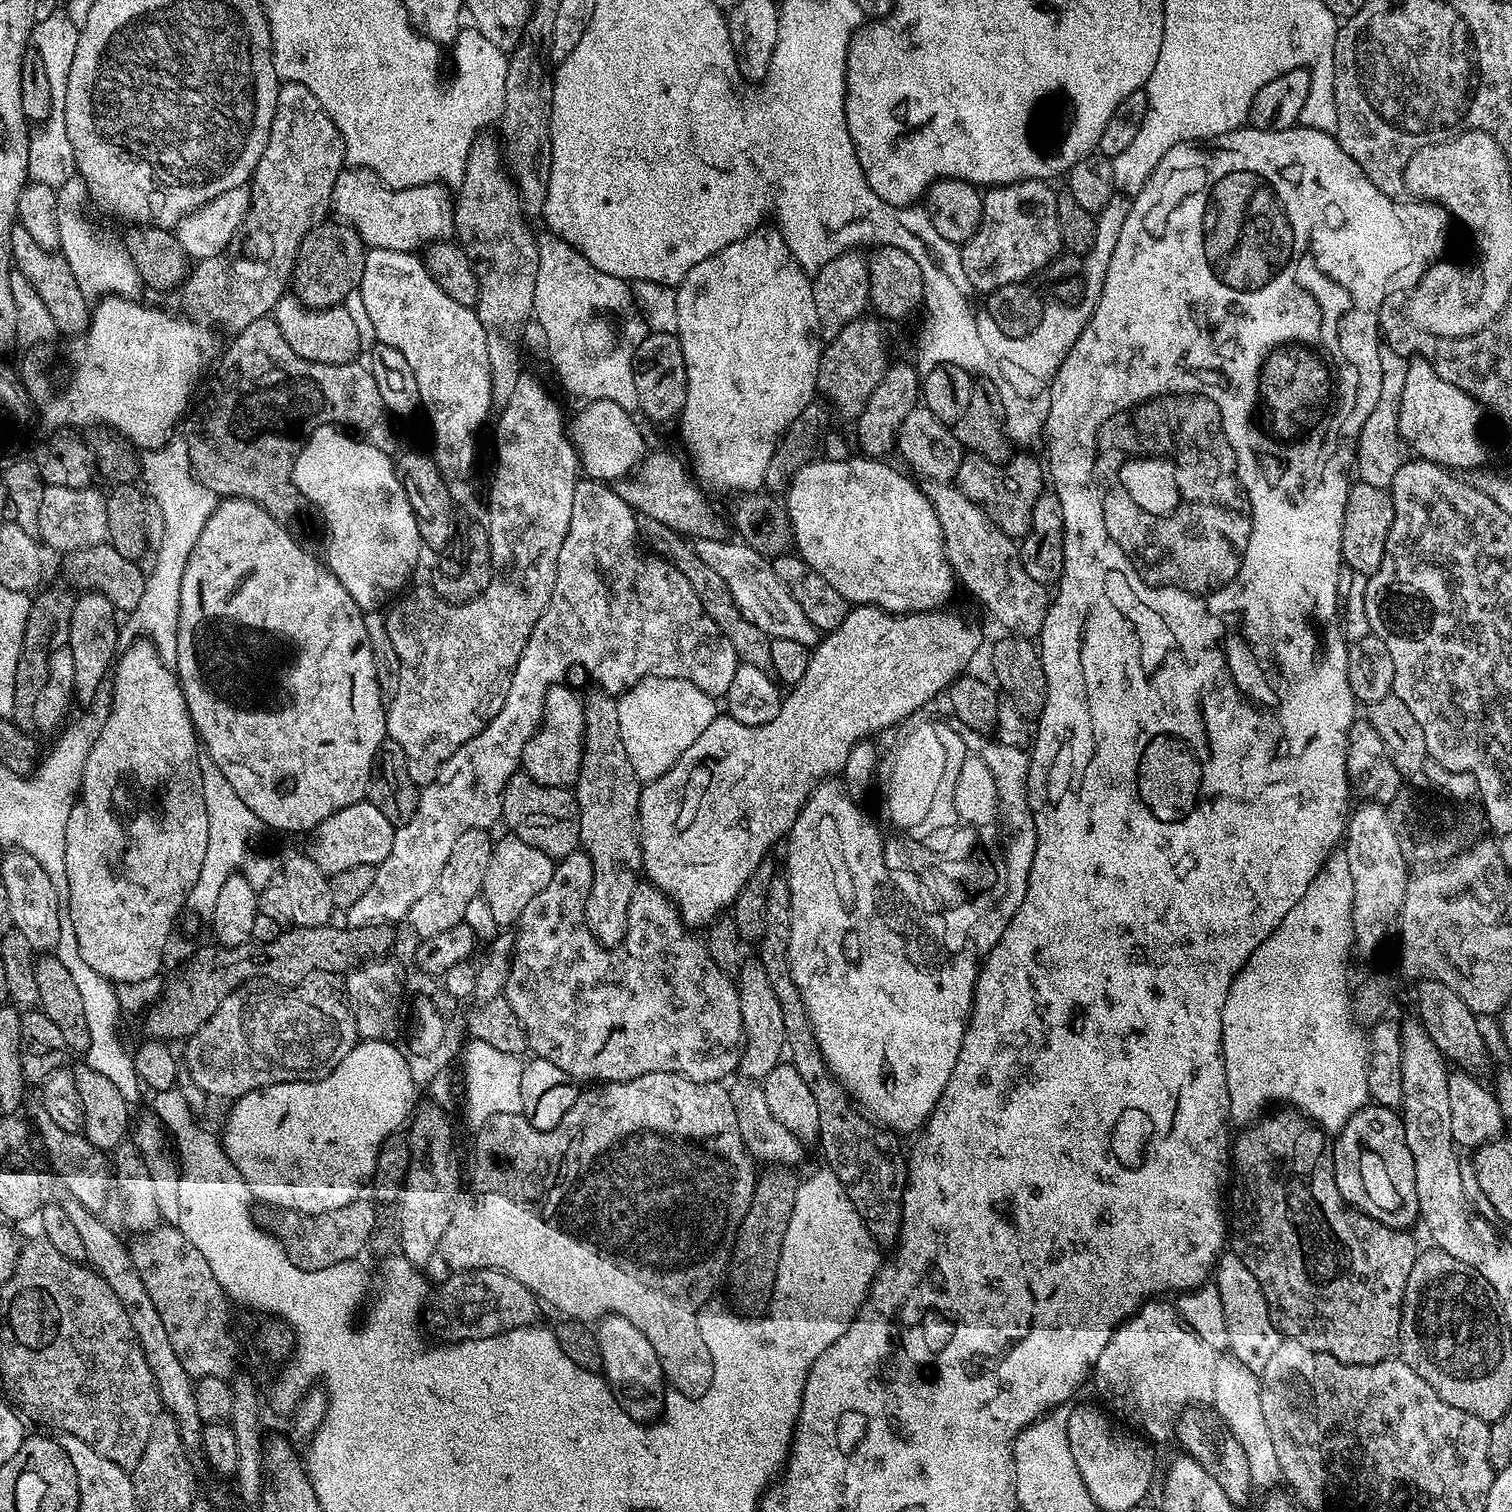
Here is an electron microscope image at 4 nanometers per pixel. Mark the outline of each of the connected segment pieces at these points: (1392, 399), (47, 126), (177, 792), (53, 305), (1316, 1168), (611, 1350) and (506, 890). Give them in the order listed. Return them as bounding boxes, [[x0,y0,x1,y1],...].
[[1354,346,1408,489],[28,10,80,190],[65,638,209,985],[12,226,90,338],[1230,1110,1418,1364],[594,1315,666,1422],[482,834,554,926]]

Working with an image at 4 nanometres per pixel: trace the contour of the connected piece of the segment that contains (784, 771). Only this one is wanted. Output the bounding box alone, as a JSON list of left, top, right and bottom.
[638,604,982,929]

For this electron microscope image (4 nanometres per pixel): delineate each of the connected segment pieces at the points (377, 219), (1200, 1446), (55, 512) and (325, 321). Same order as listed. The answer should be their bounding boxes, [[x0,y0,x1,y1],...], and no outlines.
[[331,166,454,253],[1174,1406,1254,1506],[38,485,108,554],[274,294,361,364]]

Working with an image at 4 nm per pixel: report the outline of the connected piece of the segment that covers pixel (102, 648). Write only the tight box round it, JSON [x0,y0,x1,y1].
[66,590,120,706]

